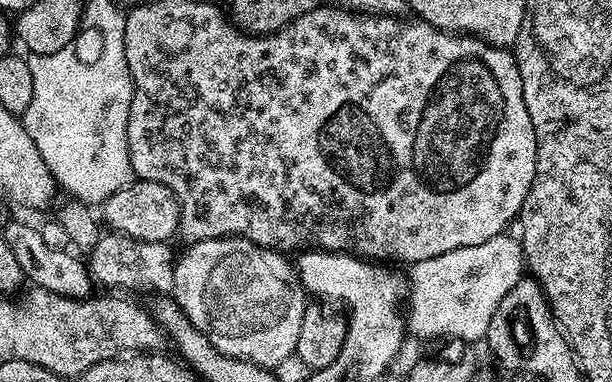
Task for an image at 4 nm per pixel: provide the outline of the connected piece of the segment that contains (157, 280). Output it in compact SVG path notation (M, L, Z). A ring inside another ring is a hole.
M108 232L102 234L87 257L88 271L92 278L107 287L121 289L155 289L158 294L167 295L173 290L173 273L175 272L175 252L166 242L137 242L128 235Z

